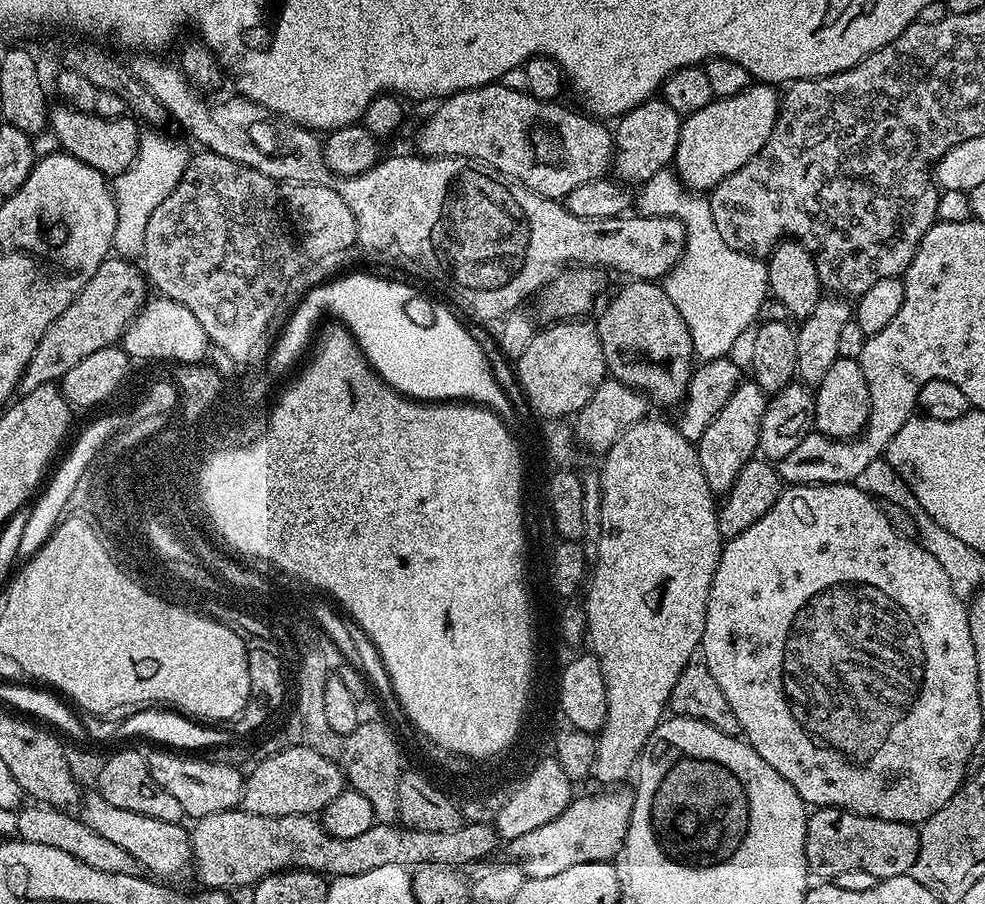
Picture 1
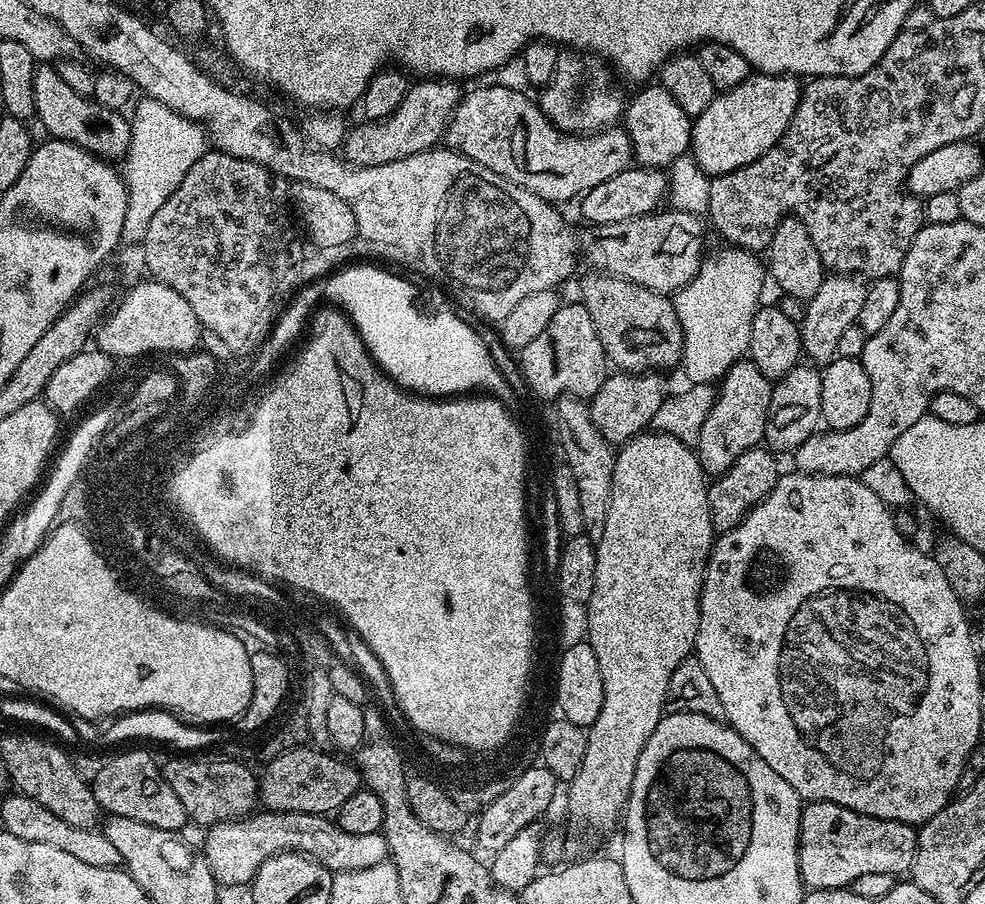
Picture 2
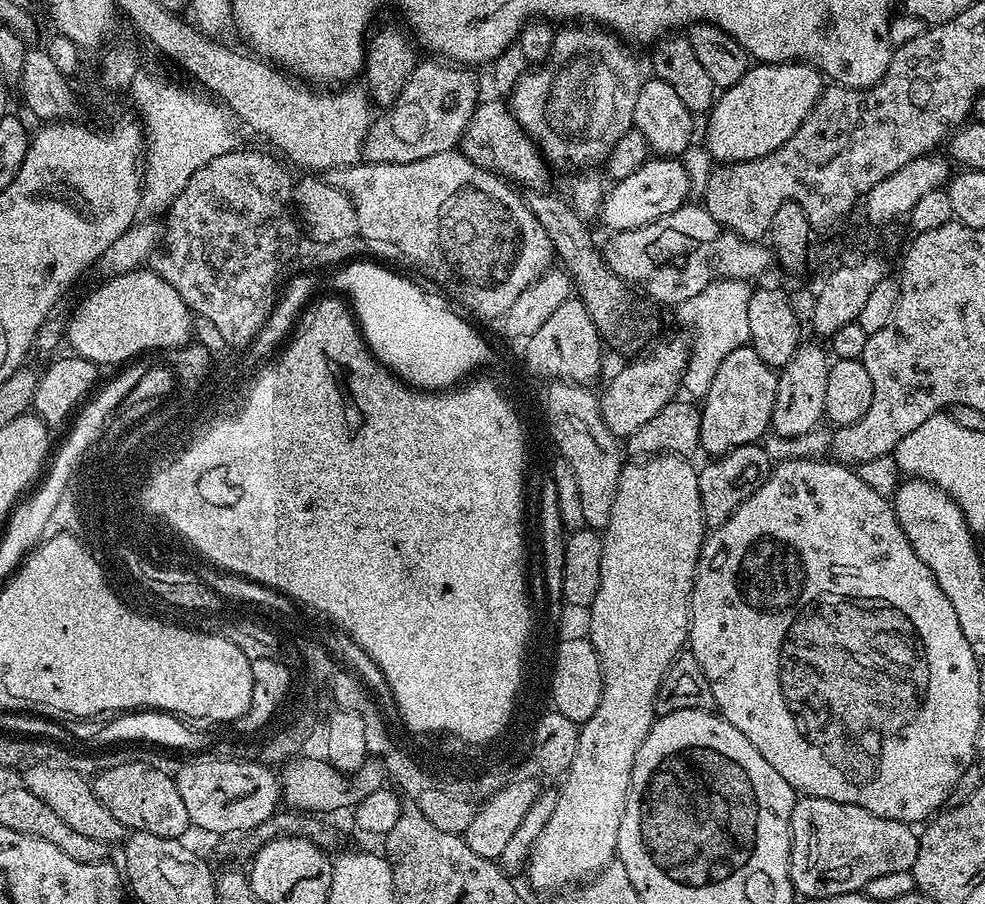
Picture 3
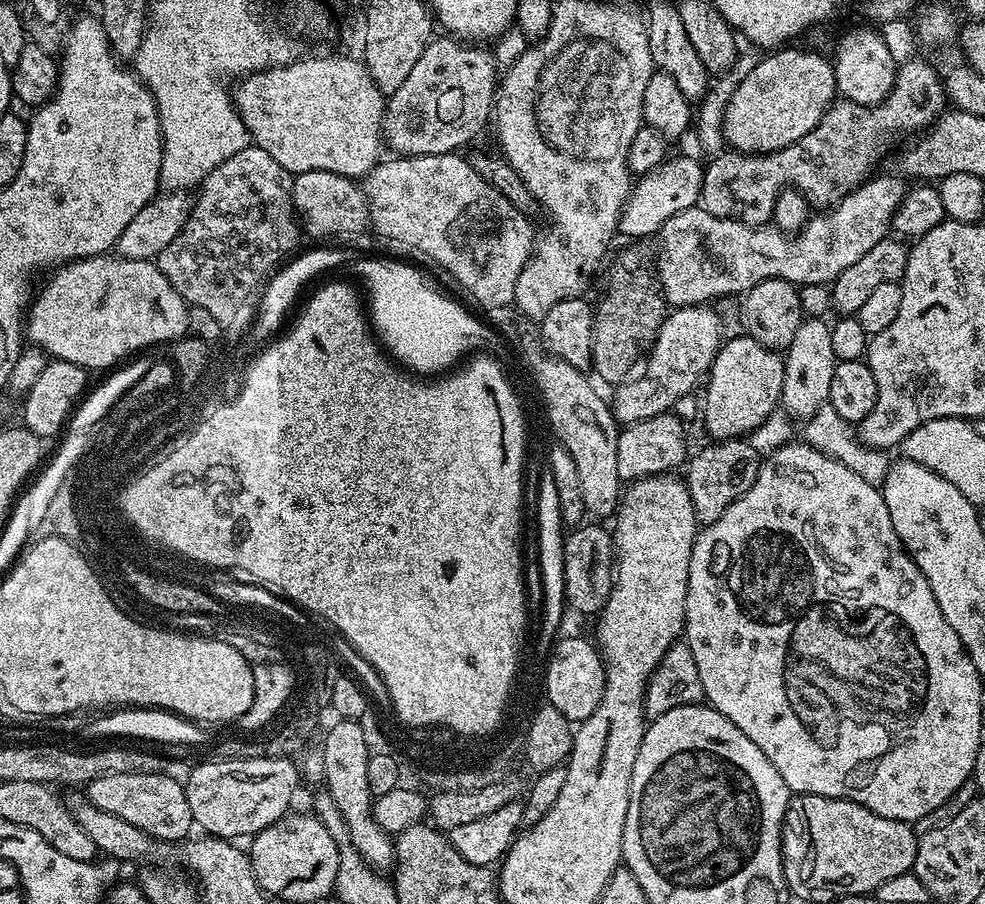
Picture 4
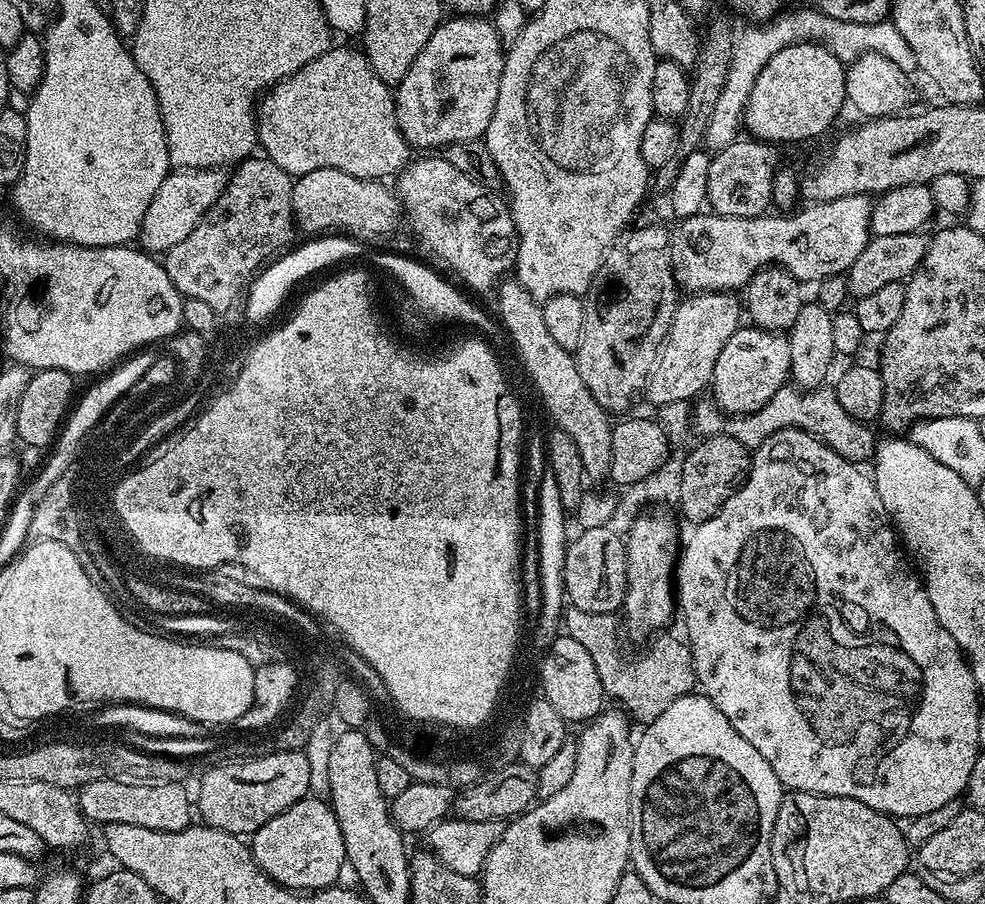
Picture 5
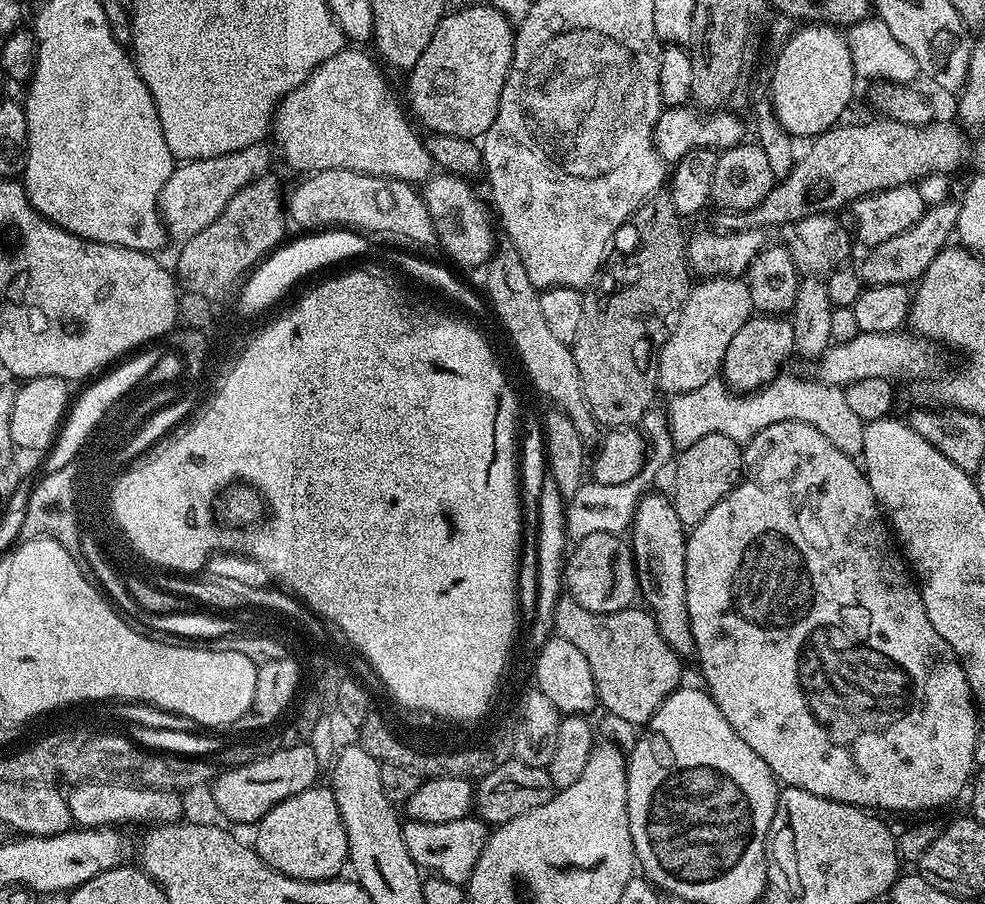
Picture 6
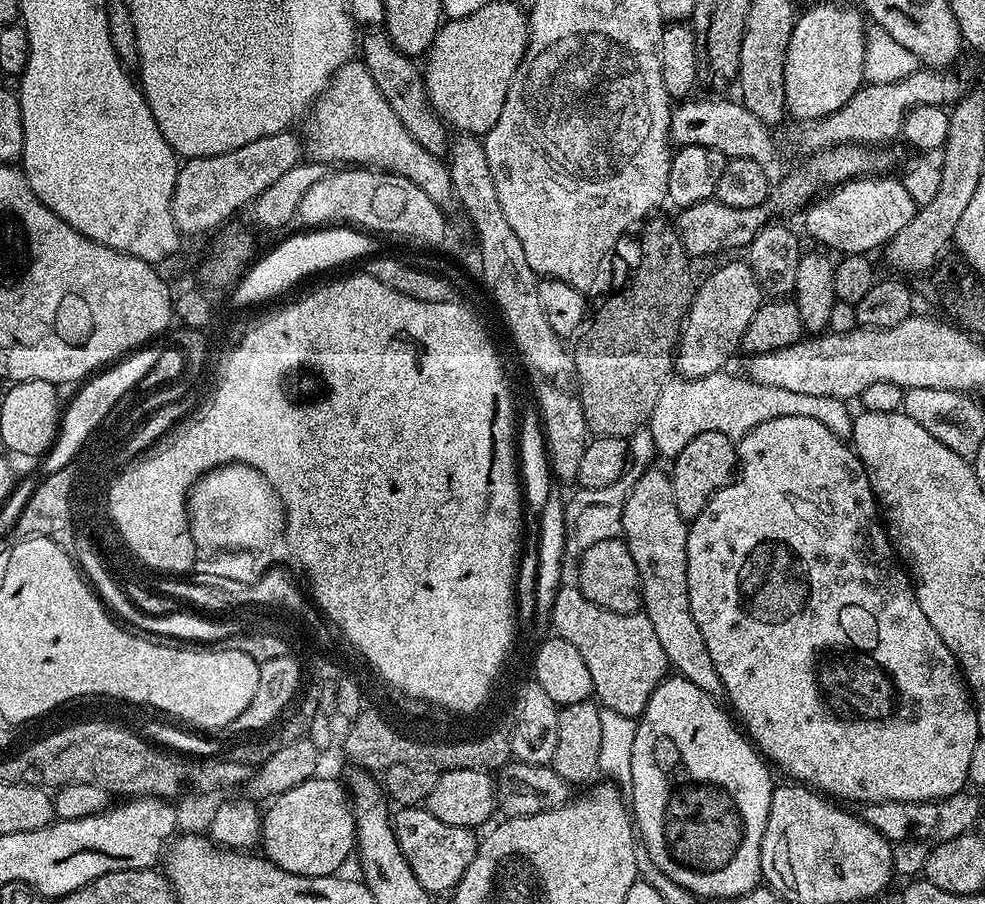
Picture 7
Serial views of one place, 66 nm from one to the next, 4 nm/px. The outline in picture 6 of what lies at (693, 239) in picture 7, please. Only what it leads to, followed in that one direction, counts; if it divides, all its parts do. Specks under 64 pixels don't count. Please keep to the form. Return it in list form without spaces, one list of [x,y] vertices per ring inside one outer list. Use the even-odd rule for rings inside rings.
[[[879,118],[869,124],[841,123],[839,126],[829,128],[822,135],[815,137],[808,148],[808,153],[797,159],[794,170],[786,178],[773,183],[772,189],[762,198],[758,206],[754,206],[749,212],[724,214],[719,227],[729,232],[738,232],[742,228],[755,228],[757,230],[769,230],[777,224],[796,224],[807,216],[832,214],[845,204],[851,205],[862,196],[868,196],[871,192],[881,192],[894,186],[919,182],[923,176],[929,176],[935,172],[952,174],[952,171],[968,156],[968,140],[963,136],[959,123],[947,124],[939,118],[921,126],[918,124],[903,124],[897,120]]]

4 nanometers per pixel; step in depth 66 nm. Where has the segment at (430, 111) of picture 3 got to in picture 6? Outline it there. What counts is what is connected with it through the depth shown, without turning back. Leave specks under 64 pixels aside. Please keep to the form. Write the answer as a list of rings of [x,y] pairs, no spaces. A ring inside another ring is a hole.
[[[491,3],[472,4],[469,8],[458,9],[457,12],[449,11],[440,19],[438,30],[434,30],[434,38],[430,38],[430,46],[422,50],[422,58],[418,58],[416,65],[407,73],[406,104],[410,112],[412,107],[411,115],[417,121],[420,119],[429,128],[427,130],[429,133],[438,136],[483,137],[484,133],[490,130],[498,114],[502,86],[512,65],[515,45],[513,24],[500,11],[492,7]]]

